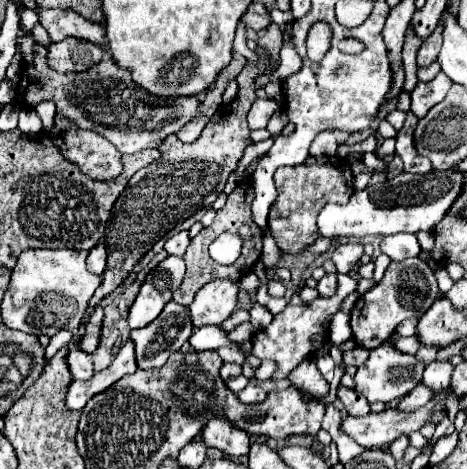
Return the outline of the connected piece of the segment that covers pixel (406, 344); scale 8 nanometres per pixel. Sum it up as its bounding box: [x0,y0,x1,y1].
[394,334,422,354]

